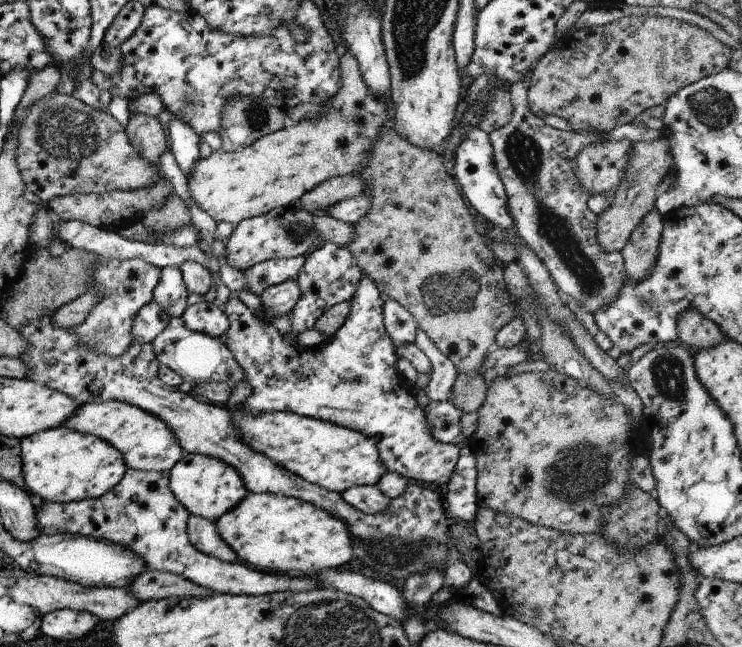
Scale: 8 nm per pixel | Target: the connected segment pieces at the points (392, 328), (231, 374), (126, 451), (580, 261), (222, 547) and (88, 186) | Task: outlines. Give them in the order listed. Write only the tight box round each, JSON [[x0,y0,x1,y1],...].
[[383,297,417,348],[150,318,246,389],[63,400,186,471],[489,77,627,315],[187,515,238,563],[15,93,162,203]]

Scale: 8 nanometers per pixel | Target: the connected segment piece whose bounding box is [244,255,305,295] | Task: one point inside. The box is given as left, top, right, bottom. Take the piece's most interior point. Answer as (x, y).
(272, 272)

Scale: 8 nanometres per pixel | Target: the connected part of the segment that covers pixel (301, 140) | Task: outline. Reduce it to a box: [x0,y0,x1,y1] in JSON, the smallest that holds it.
[187,51,392,226]

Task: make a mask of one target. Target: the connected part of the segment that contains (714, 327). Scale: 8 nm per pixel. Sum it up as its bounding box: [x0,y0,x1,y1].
[677,311,723,354]

